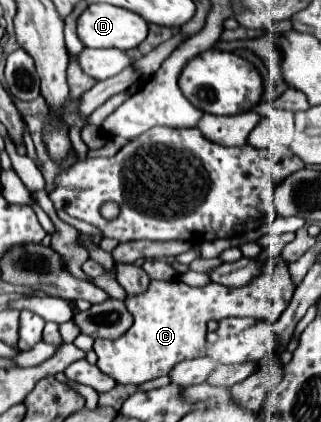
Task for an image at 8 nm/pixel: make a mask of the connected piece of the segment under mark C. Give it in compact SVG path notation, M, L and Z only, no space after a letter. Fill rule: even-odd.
M276 255L270 257L260 275L248 287L230 289L218 283L204 287L188 287L182 281L152 281L142 295L126 297L126 307L134 317L134 325L118 339L96 339L94 351L98 355L96 367L114 377L116 383L140 385L160 375L168 375L180 361L206 355L206 323L222 317L254 317L276 323L294 295L294 281L288 263Z

